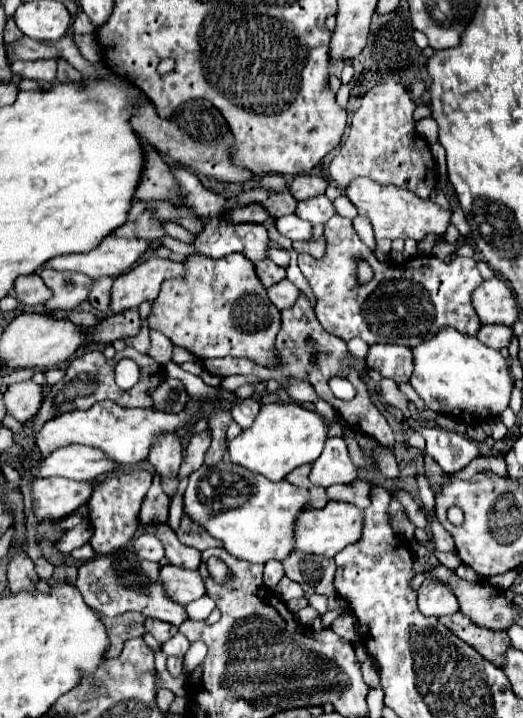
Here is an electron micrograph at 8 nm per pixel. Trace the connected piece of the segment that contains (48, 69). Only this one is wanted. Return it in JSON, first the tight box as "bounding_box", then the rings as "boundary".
{"bounding_box":[12,59,56,83],"boundary":[[[38,59],[38,61],[16,61],[12,65],[14,73],[20,73],[24,79],[34,79],[42,83],[56,81],[56,61],[54,59]]]}

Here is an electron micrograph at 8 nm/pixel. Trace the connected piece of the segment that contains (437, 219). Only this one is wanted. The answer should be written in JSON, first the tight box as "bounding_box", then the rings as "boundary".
{"bounding_box":[346,177,452,243],"boundary":[[[358,177],[350,183],[346,189],[346,197],[356,205],[358,215],[368,217],[374,227],[376,241],[380,239],[414,239],[416,243],[424,241],[428,235],[434,235],[436,239],[442,239],[446,235],[446,229],[450,225],[452,211],[444,209],[430,199],[420,199],[410,191],[382,185],[366,177]]]}

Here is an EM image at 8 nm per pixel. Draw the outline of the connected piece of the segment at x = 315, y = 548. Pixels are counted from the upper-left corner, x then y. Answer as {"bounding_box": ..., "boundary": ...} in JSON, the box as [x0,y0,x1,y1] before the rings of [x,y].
{"bounding_box":[296,501,362,557],"boundary":[[[330,501],[324,509],[306,509],[302,517],[298,517],[298,531],[296,531],[296,549],[302,549],[306,553],[334,557],[344,547],[354,545],[362,537],[362,509],[342,503],[342,501]]]}

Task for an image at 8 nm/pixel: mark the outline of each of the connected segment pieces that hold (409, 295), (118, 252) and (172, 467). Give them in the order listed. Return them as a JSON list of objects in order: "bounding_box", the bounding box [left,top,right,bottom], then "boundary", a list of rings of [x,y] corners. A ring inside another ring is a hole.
[{"bounding_box":[298,215,484,347],"boundary":[[[334,215],[324,225],[324,237],[328,243],[326,257],[316,261],[310,255],[300,253],[298,267],[310,281],[316,295],[316,317],[328,333],[344,341],[360,337],[368,345],[394,343],[416,347],[422,341],[432,339],[444,327],[454,327],[470,337],[482,327],[472,307],[472,291],[484,283],[474,259],[458,257],[452,263],[446,263],[432,255],[418,255],[398,265],[380,263],[360,241],[352,221],[340,215]],[[360,259],[374,271],[374,277],[368,283],[358,281]]]},{"bounding_box":[48,237,152,277],"boundary":[[[108,237],[98,249],[90,253],[78,253],[70,257],[54,257],[48,261],[52,269],[58,271],[78,271],[86,273],[88,277],[118,277],[134,267],[144,251],[150,247],[152,241],[148,239],[122,239],[122,237]]]},{"bounding_box":[148,435,182,497],"boundary":[[[178,435],[158,437],[154,449],[150,451],[148,461],[154,465],[156,473],[162,477],[162,489],[168,497],[174,497],[178,491],[178,469],[182,463],[182,443]]]}]

